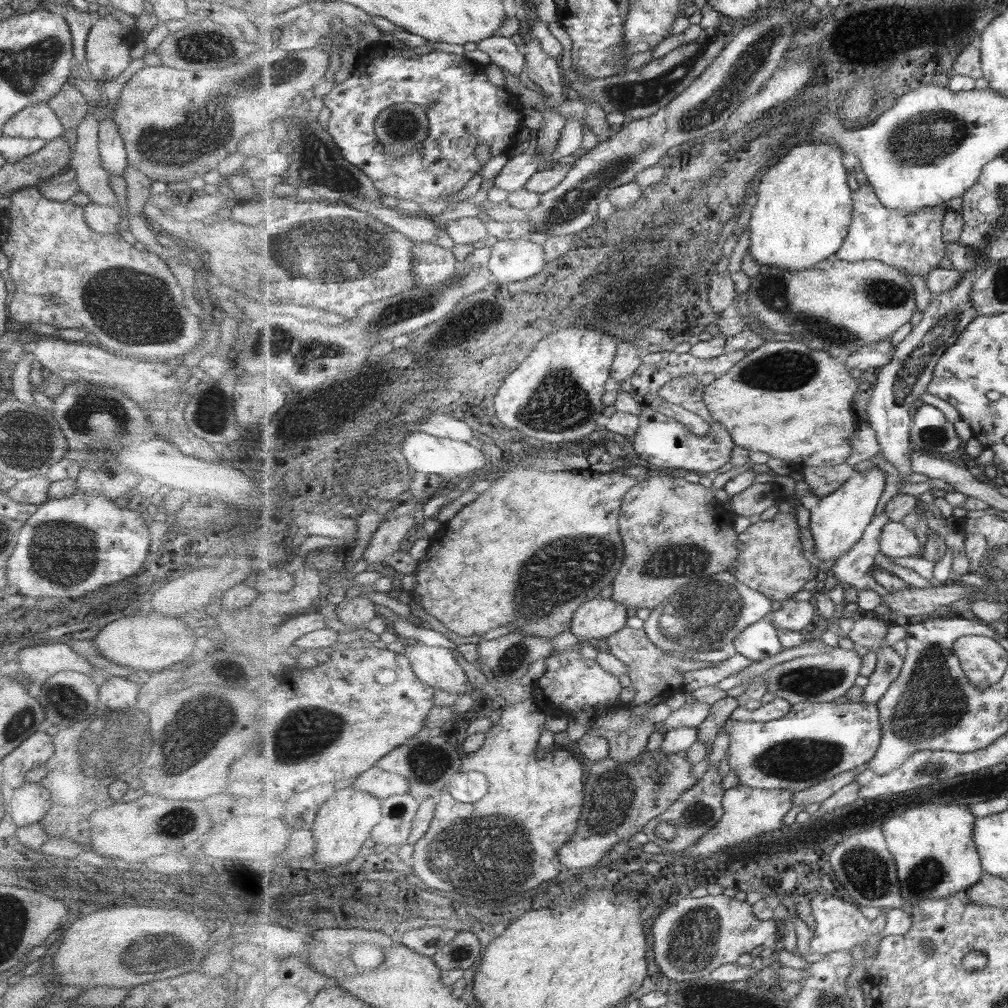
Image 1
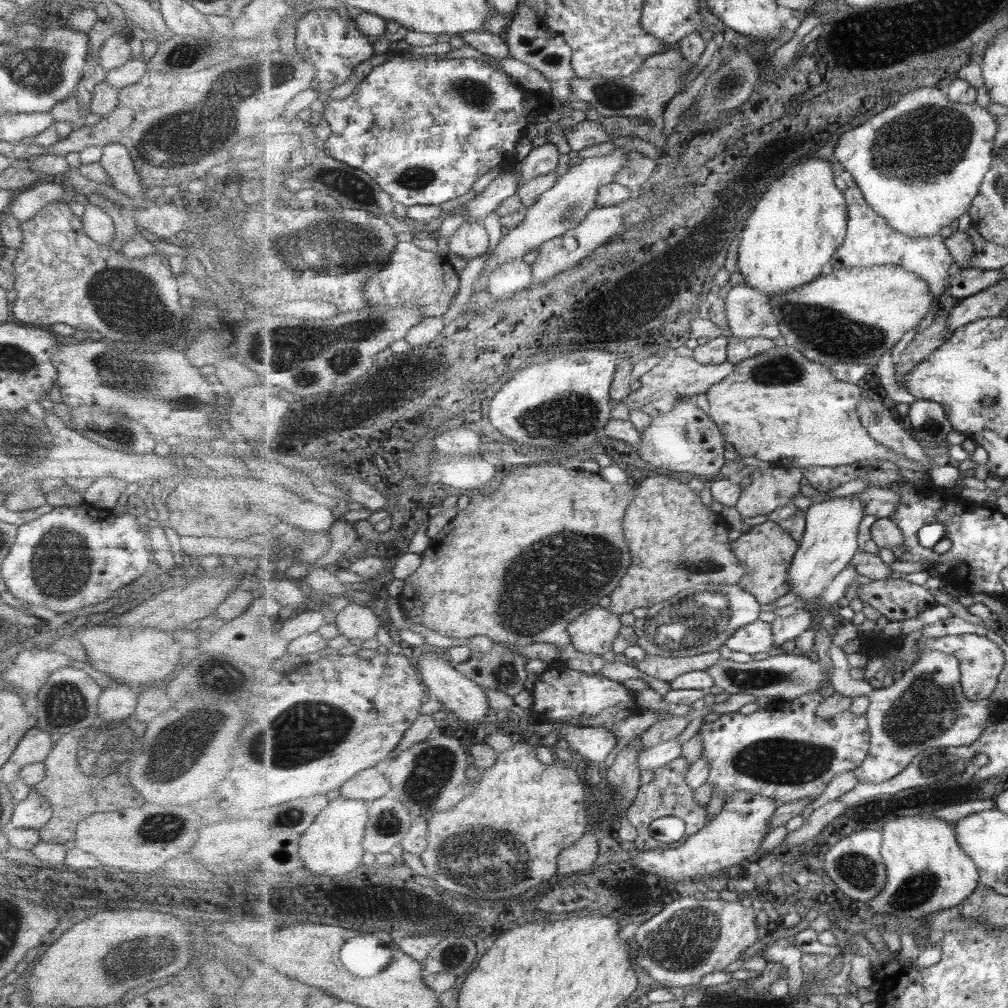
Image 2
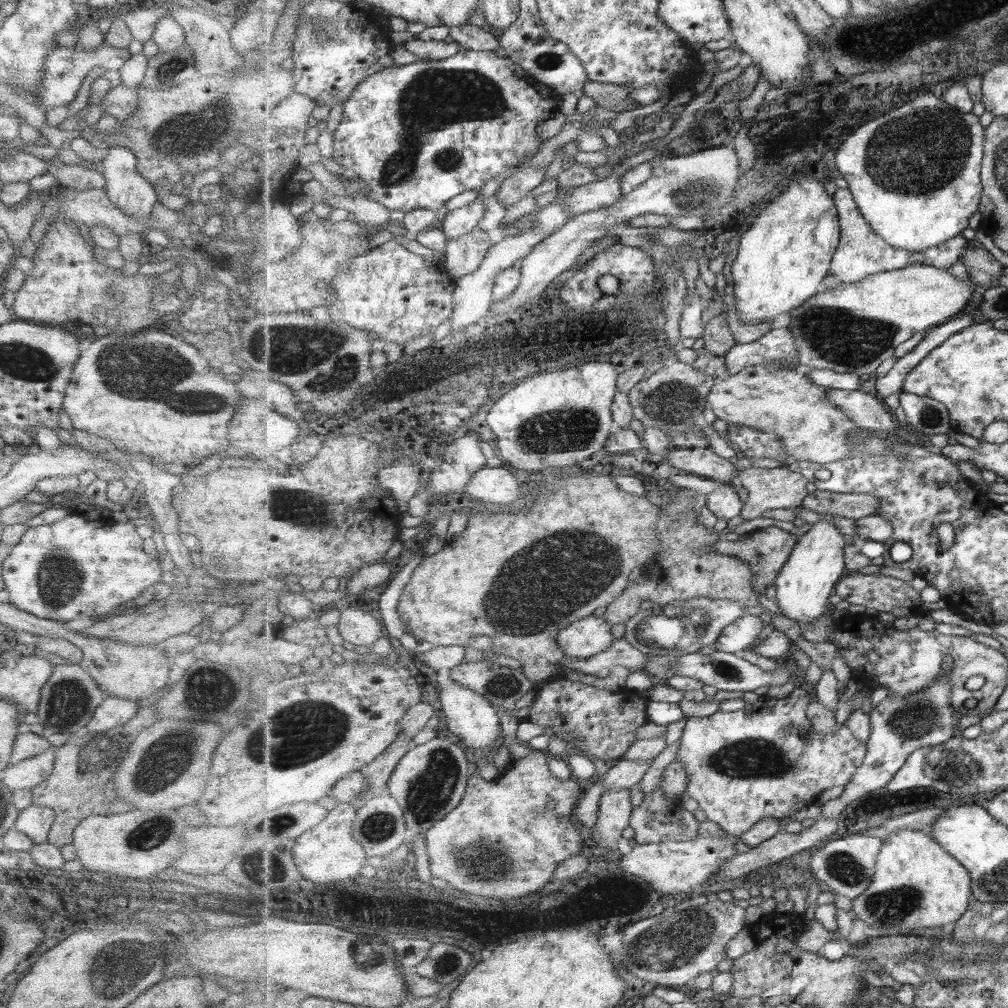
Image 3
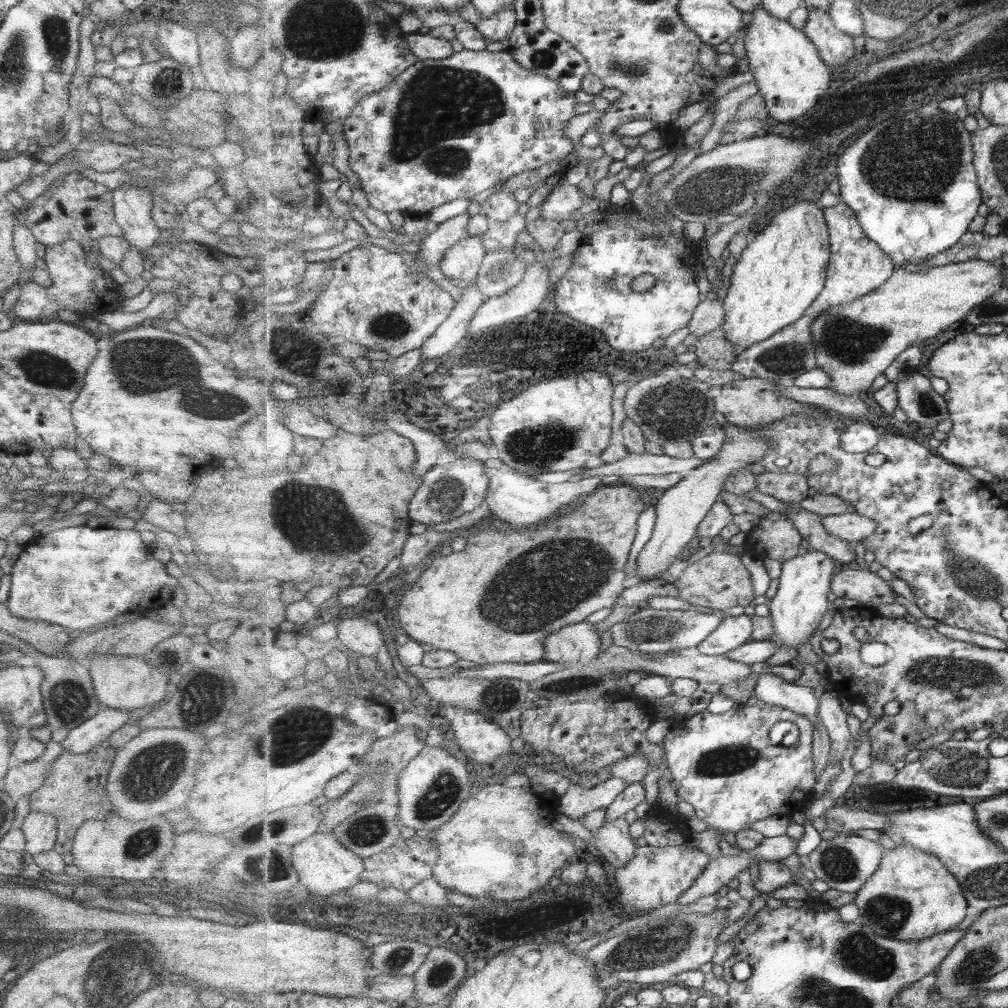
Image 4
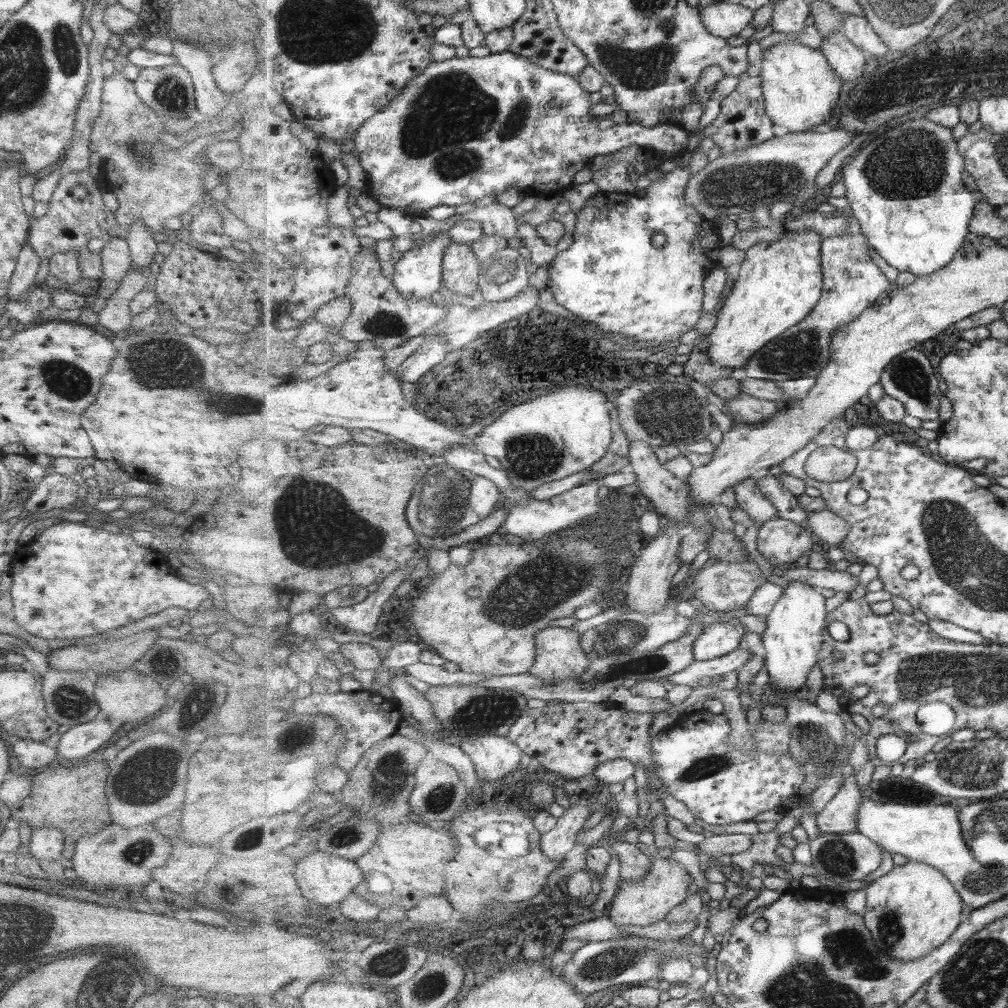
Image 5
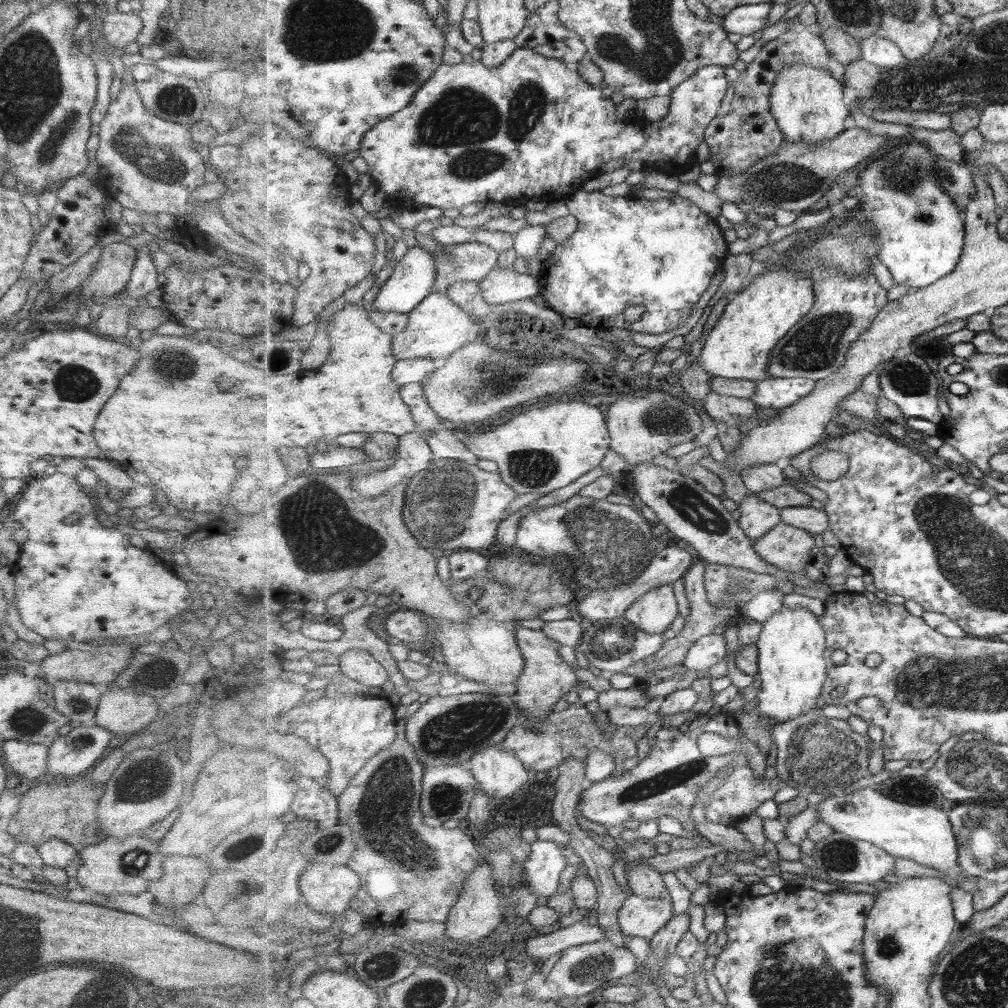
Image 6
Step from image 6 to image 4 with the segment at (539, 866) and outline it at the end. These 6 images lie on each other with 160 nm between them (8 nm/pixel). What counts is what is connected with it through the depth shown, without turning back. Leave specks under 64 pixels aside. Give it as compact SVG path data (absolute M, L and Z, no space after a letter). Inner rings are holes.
M616 776L603 782L595 782L590 789L570 782L566 793L560 797L560 812L573 820L578 820L612 803L628 786L626 780Z

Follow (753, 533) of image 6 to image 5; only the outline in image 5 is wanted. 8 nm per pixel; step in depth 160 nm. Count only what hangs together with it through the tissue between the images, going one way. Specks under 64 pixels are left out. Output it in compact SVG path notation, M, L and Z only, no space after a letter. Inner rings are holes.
M753 478L742 480L734 486L738 506L759 526L779 516L778 508L761 492Z

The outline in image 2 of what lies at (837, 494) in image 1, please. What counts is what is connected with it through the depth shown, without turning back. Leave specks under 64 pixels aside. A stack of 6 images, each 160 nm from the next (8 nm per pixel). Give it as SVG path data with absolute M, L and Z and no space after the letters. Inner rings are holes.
M857 496L832 497L829 500L811 504L806 511L806 529L800 540L789 570L791 592L799 599L813 604L820 600L825 589L850 565L858 554L859 524L866 515L866 501Z

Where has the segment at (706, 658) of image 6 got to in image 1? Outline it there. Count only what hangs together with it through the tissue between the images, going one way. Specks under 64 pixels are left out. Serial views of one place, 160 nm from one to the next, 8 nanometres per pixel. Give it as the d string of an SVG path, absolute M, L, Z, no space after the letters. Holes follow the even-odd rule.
M767 620L753 624L741 632L732 647L753 662L777 656L785 649L779 638L779 630Z

